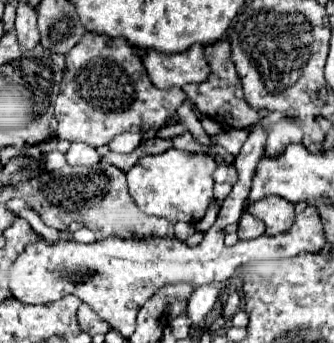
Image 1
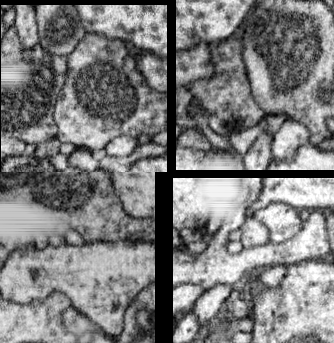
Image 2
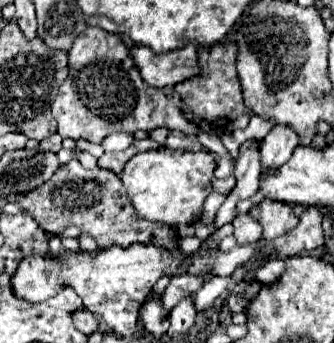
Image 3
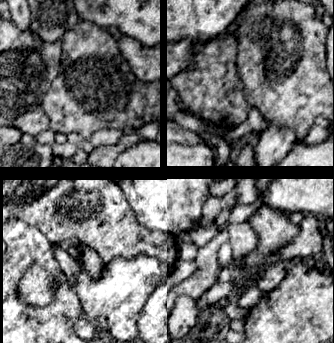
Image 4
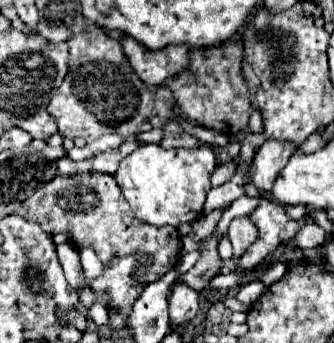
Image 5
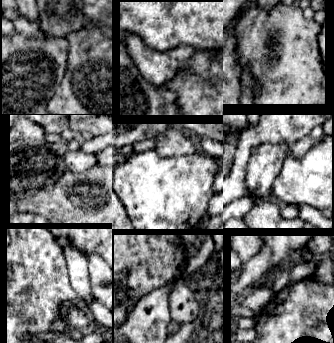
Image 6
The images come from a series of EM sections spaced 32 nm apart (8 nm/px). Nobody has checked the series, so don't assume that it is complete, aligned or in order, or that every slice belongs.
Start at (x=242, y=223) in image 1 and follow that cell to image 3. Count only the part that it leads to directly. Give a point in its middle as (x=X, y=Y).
(x=246, y=231)

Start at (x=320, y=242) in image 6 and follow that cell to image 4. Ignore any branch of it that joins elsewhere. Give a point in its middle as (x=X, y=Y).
(x=308, y=244)

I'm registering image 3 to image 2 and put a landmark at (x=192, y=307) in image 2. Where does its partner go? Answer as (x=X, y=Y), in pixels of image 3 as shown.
(x=186, y=301)

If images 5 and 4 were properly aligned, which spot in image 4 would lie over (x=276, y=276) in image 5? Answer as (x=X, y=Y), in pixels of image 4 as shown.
(x=274, y=283)

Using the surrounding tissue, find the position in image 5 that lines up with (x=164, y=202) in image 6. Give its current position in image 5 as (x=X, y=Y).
(x=164, y=193)

